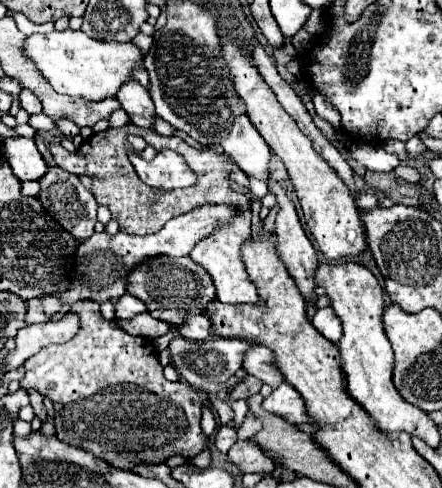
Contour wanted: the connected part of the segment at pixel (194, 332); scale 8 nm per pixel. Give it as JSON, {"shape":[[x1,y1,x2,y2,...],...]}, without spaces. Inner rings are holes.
{"shape":[[189,314,187,322,177,326,177,332,189,340,205,340,211,334,211,322,205,314]]}

